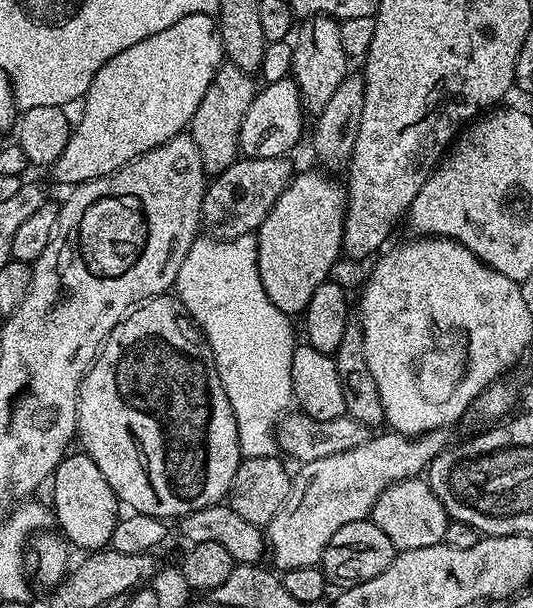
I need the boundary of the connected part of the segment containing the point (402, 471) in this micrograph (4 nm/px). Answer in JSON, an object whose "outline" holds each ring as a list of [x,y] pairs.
{"outline":[[[437,427],[426,431],[422,435],[401,435],[399,431],[387,430],[387,435],[375,434],[364,445],[356,445],[356,449],[348,449],[344,453],[332,453],[332,457],[320,457],[317,461],[308,461],[301,464],[293,472],[288,497],[284,505],[280,505],[280,513],[272,517],[272,521],[266,524],[264,534],[268,544],[268,559],[271,559],[279,572],[299,569],[300,566],[317,567],[321,564],[322,554],[336,534],[336,529],[344,529],[344,525],[352,525],[352,521],[360,521],[367,518],[373,512],[376,501],[384,489],[388,489],[394,483],[405,479],[417,479],[429,468],[433,459],[441,451],[451,446],[452,433],[450,427]]]}

